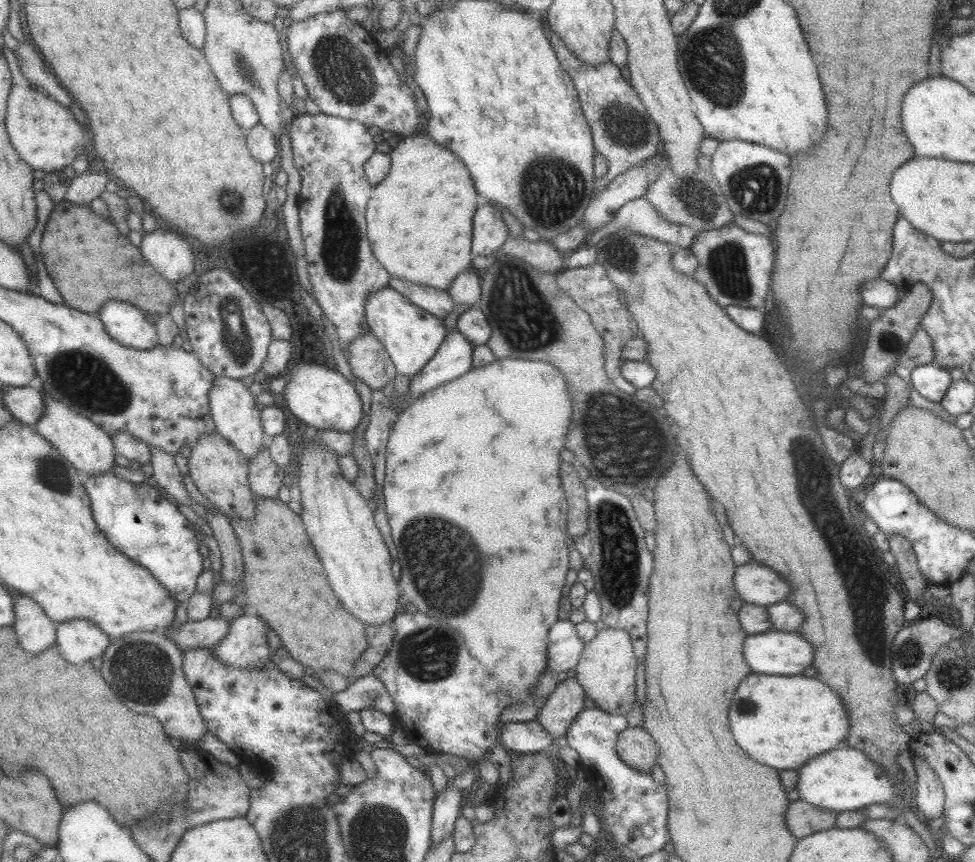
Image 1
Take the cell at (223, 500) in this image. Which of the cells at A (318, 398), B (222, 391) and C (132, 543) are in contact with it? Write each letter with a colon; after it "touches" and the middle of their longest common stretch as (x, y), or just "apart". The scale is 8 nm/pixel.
A: apart
B: touches (231, 444)
C: apart

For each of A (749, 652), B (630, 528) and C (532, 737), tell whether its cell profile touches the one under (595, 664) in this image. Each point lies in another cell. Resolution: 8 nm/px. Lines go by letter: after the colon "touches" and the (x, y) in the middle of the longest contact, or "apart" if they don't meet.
A: apart
B: touches (629, 639)
C: apart

